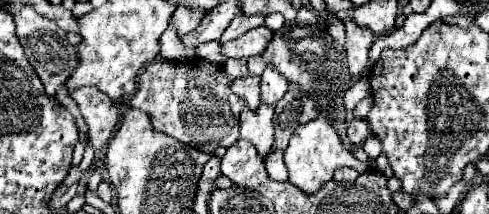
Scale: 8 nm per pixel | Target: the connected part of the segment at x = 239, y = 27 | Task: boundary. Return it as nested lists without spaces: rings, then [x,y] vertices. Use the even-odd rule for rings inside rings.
[[[240,16],[240,18],[230,22],[228,30],[220,38],[220,44],[226,44],[226,42],[230,42],[234,38],[240,38],[240,34],[244,34],[244,32],[248,32],[248,30],[252,30],[256,26],[262,26],[262,24],[264,24],[264,16]]]

